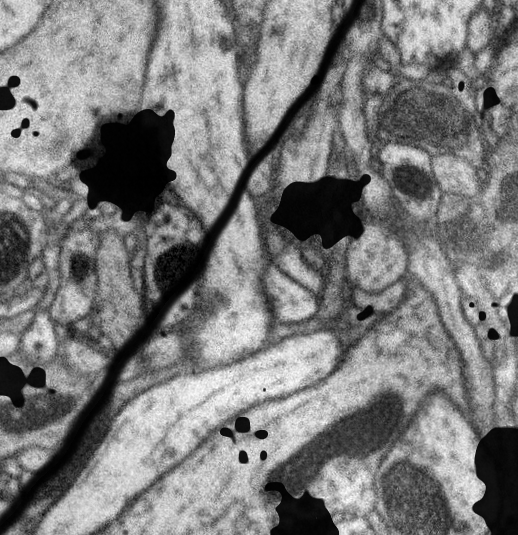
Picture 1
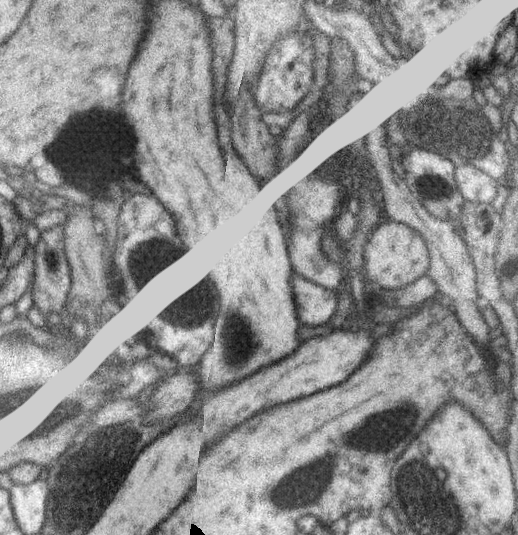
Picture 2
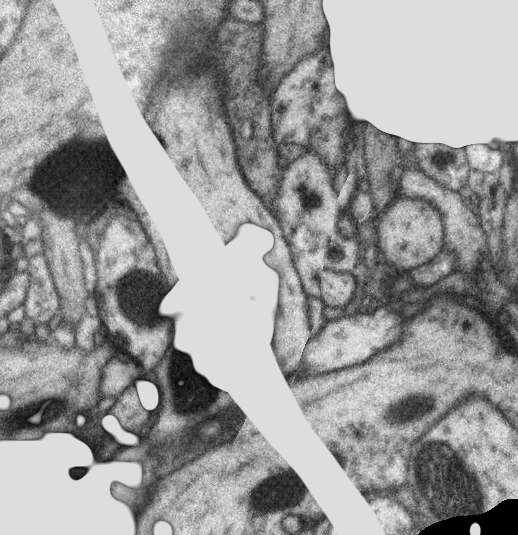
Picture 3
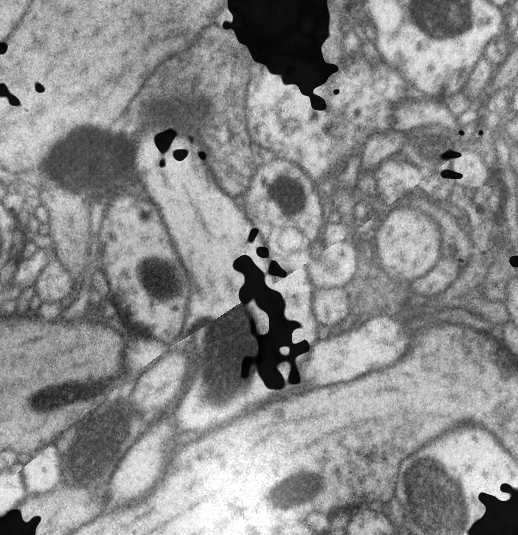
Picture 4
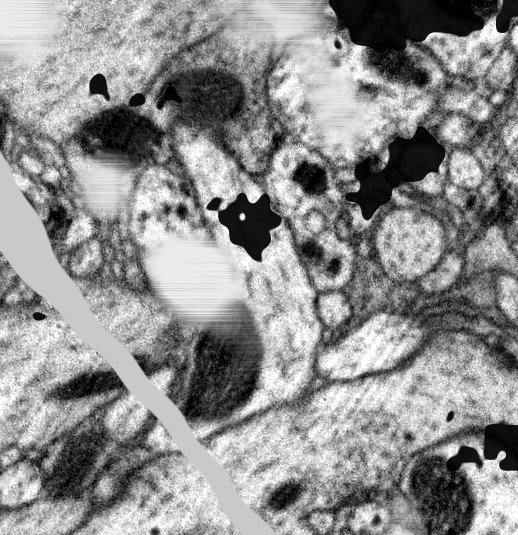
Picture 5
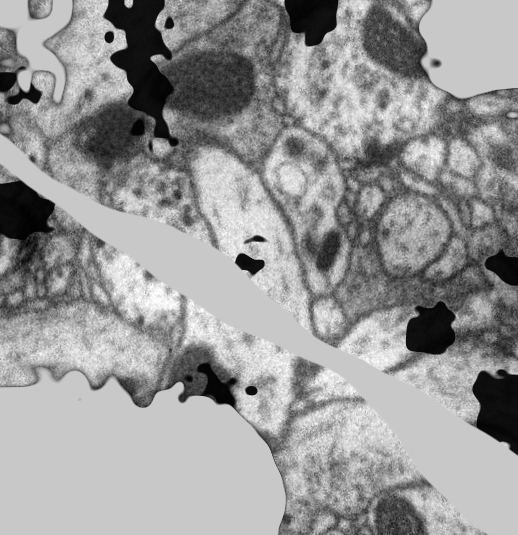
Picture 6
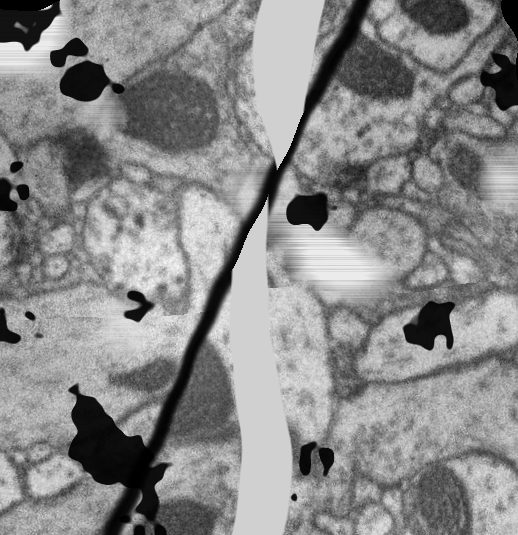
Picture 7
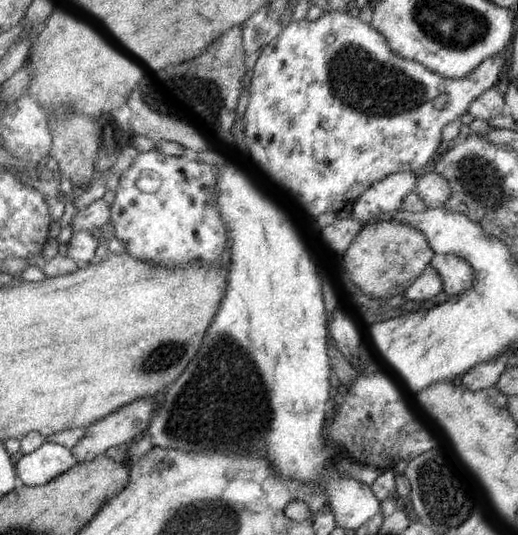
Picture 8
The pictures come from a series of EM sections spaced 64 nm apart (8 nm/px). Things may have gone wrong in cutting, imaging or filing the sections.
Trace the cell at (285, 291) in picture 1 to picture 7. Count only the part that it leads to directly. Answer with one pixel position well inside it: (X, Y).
(348, 329)

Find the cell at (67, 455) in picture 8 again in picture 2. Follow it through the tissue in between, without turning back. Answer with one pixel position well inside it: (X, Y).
(29, 502)

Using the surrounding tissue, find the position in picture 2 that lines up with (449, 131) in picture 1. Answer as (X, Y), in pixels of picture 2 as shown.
(475, 140)

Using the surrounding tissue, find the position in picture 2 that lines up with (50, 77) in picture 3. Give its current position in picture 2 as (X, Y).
(61, 55)

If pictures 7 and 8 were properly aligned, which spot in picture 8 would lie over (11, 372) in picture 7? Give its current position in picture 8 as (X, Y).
(2, 363)

